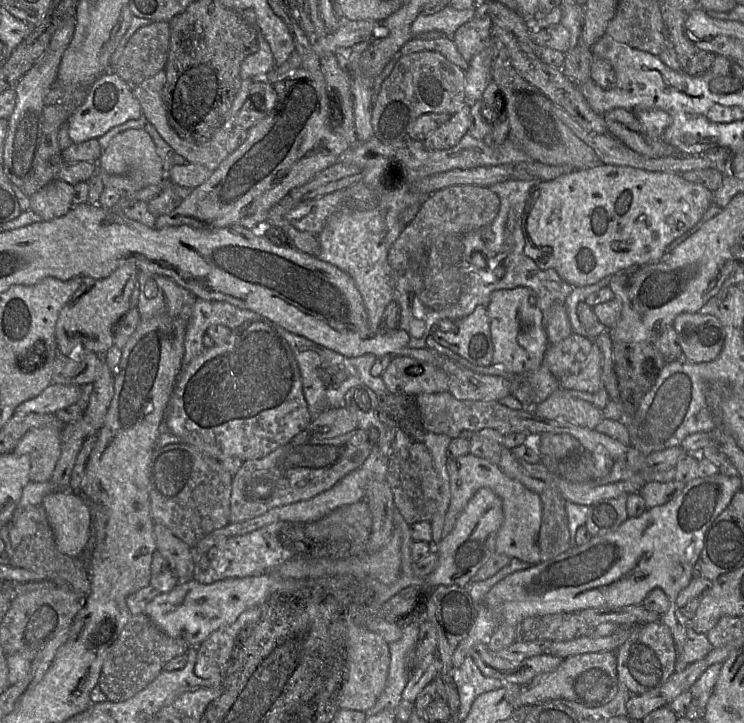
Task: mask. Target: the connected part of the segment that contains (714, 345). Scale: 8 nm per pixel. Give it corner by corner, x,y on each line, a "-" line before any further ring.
681,313
673,324
684,359
693,363
711,362
721,353
725,332
718,318
710,314

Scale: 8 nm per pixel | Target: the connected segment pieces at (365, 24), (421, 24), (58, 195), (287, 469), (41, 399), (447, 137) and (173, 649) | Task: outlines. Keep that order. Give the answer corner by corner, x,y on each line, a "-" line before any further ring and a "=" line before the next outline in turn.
341,18
335,32
312,41
312,49
320,58
324,55
336,55
342,67
342,58
349,57
352,53
363,53
372,40
382,39
387,35
388,29
381,21
=
451,6
433,15
419,14
411,25
412,37
430,31
440,31
445,37
452,37
456,30
475,16
475,7
456,10
=
56,179
29,197
30,210
44,221
67,214
73,207
74,186
=
355,429
333,438
294,438
268,455
246,460
233,477
230,523
240,523
264,515
269,510
310,499
339,483
351,471
361,466
371,452
367,433
=
50,384
40,395
32,398
15,409
14,415
29,413
52,413
76,404
81,395
81,386
=
465,103
462,108
451,115
450,119
438,129
431,132
423,145
429,150
447,150
459,143
467,134
469,128
470,104
=
144,612
131,614
103,661
97,684
107,700
128,700
157,678
165,663
186,653
189,648
190,645
184,640
165,634

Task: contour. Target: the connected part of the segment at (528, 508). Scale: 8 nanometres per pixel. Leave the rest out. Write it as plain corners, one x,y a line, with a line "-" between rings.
470,453
457,458
449,458
447,468
450,477
451,499
442,531
443,537
454,529
459,515
471,497
480,488
490,488
501,499
504,514
502,525
496,536
495,552
532,565
539,563
541,560
537,538
542,519
542,503
539,494
507,476
496,464

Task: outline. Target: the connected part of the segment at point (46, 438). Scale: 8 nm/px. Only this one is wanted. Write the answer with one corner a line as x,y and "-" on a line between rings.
53,427
31,429
13,453
30,456
30,482
50,481
61,455
61,431

